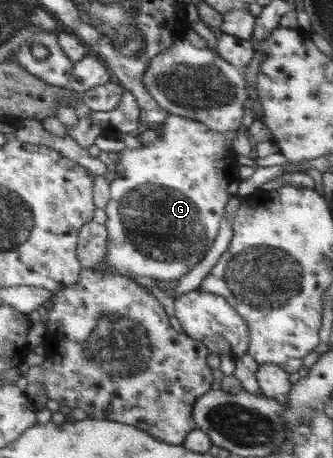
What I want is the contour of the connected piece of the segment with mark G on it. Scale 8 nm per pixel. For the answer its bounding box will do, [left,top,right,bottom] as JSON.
[106,113,249,281]

